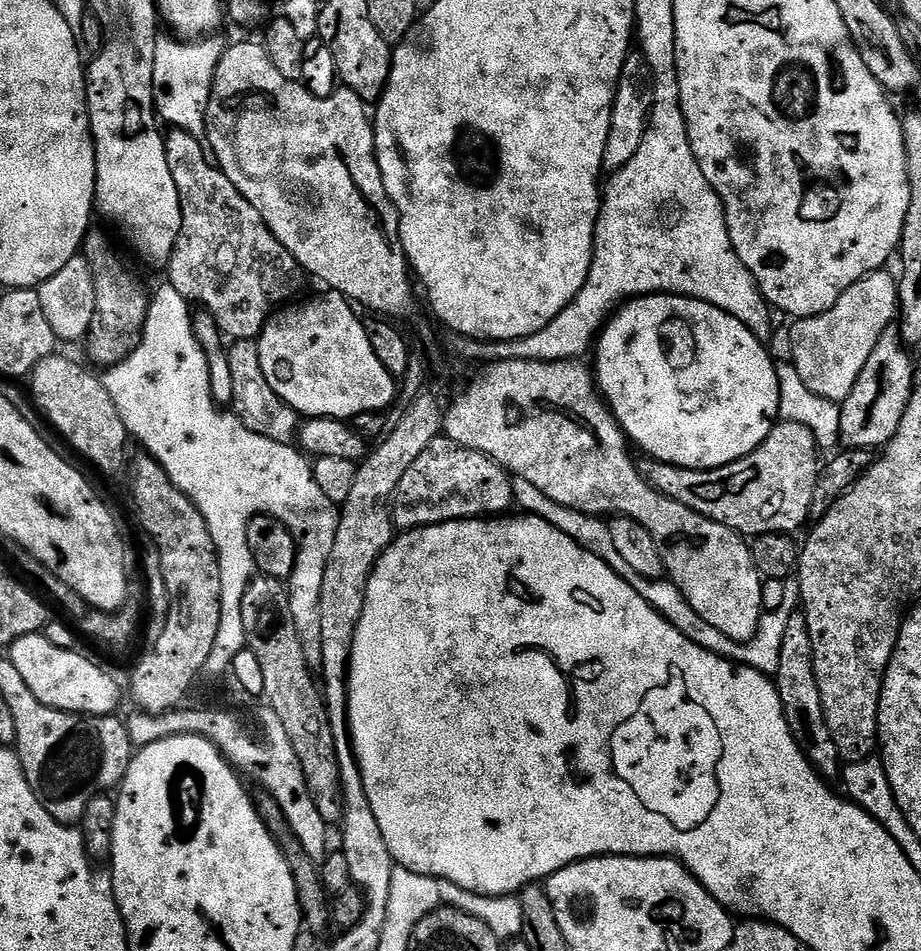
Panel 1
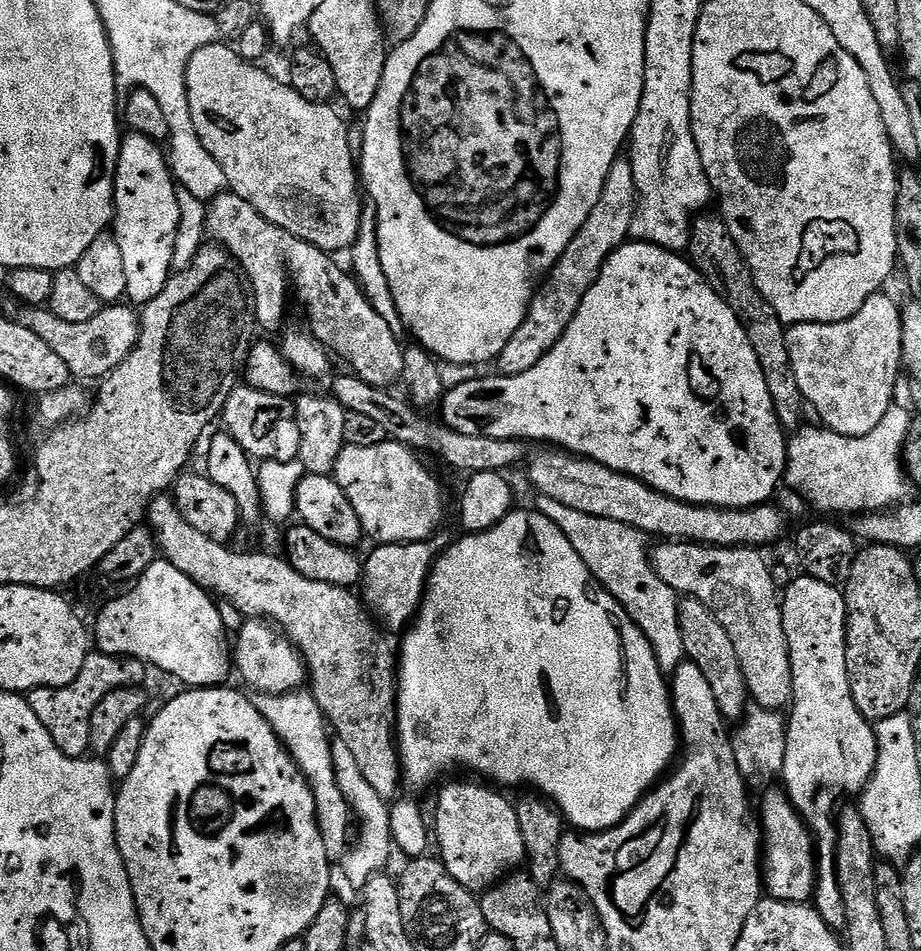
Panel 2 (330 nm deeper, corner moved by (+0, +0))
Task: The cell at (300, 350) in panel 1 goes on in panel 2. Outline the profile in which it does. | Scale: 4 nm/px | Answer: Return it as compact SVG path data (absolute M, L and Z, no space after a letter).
M626 242L614 250L614 254L610 254L594 286L586 290L586 298L582 298L582 306L578 306L574 322L570 322L566 334L562 334L554 350L550 350L546 358L538 362L538 366L530 366L526 374L493 374L481 380L464 380L453 388L451 385L445 391L438 411L442 423L458 434L482 434L482 438L529 442L545 440L548 443L545 445L555 446L569 454L583 456L585 460L598 462L615 472L638 478L670 498L691 504L705 504L711 508L756 508L759 504L769 503L781 487L784 467L788 461L786 430L780 425L774 402L770 398L770 386L766 386L766 374L762 374L762 362L758 362L758 354L754 354L754 346L750 346L750 338L742 322L725 300L704 281L704 276L691 259L653 244Z

